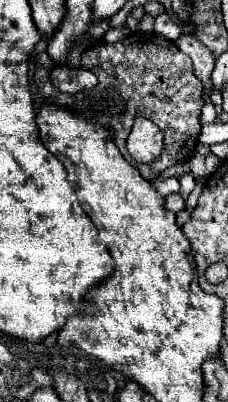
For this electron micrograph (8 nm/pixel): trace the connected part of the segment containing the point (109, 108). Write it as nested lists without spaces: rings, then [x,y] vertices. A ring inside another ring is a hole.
[[[132,32],[128,38],[108,44],[100,42],[90,46],[82,52],[82,64],[98,76],[98,84],[92,90],[76,92],[76,94],[62,94],[50,84],[50,74],[44,66],[38,66],[34,72],[34,80],[46,104],[58,104],[74,112],[76,116],[90,120],[94,124],[104,126],[122,156],[128,160],[132,158],[126,150],[126,138],[132,130],[134,118],[145,116],[160,126],[164,133],[164,149],[162,156],[152,164],[136,164],[140,174],[146,180],[154,180],[162,170],[184,164],[196,152],[198,136],[200,136],[200,110],[202,102],[202,82],[194,76],[192,58],[184,54],[172,40],[152,32]]]

